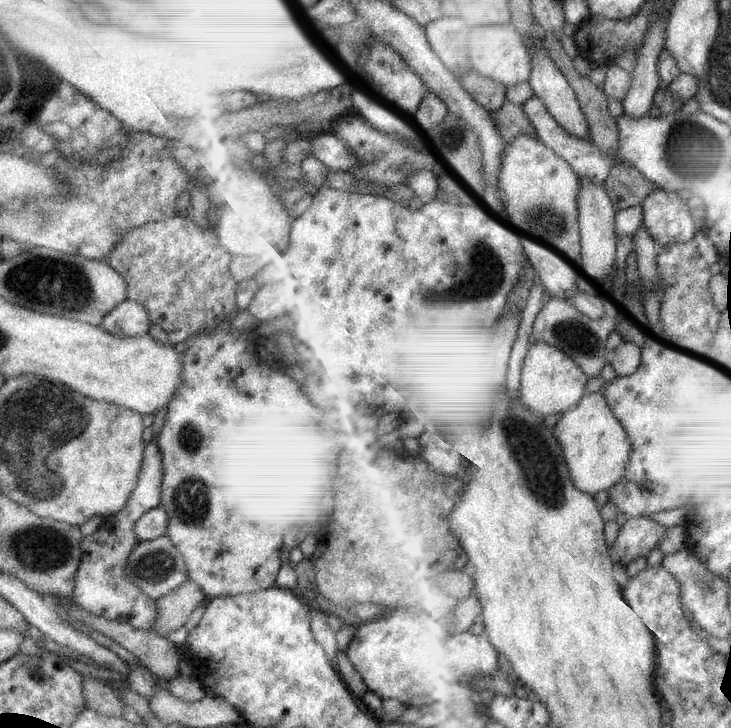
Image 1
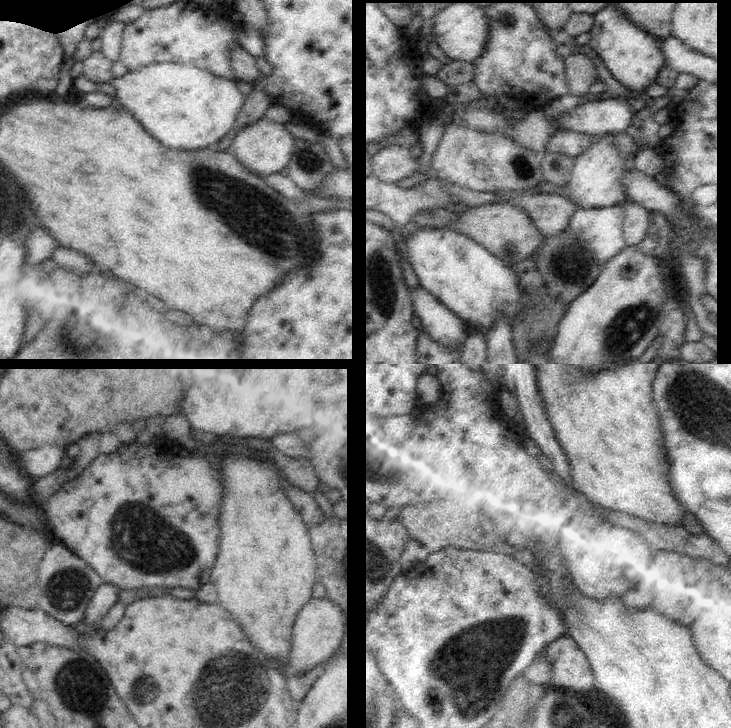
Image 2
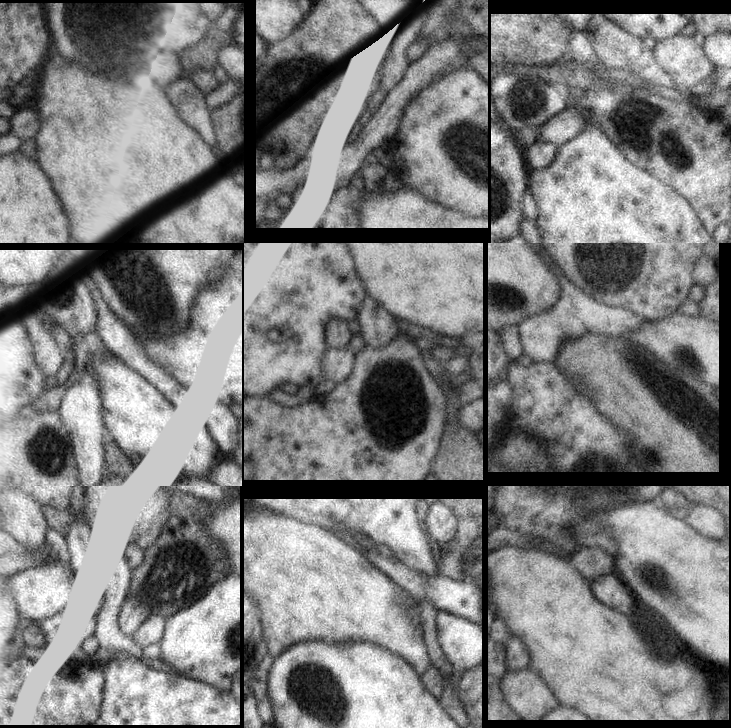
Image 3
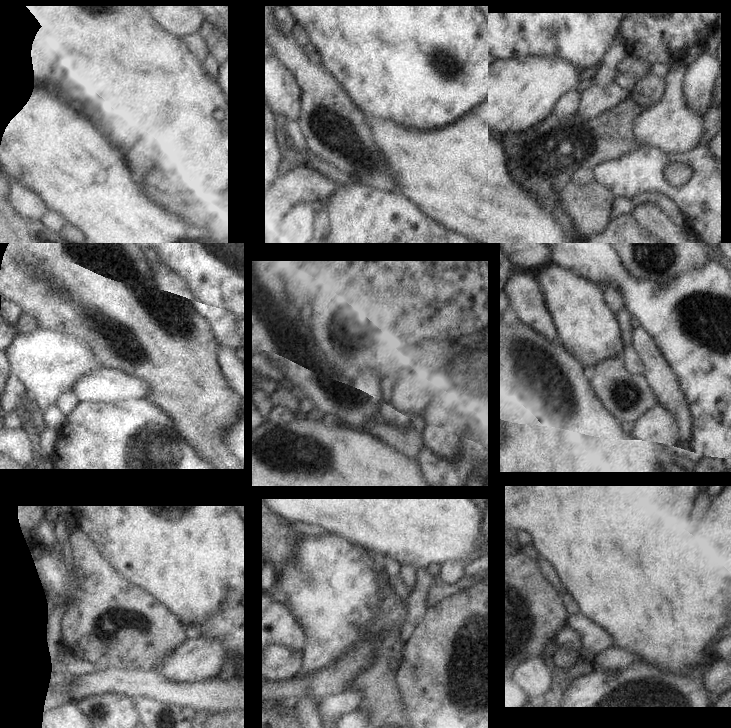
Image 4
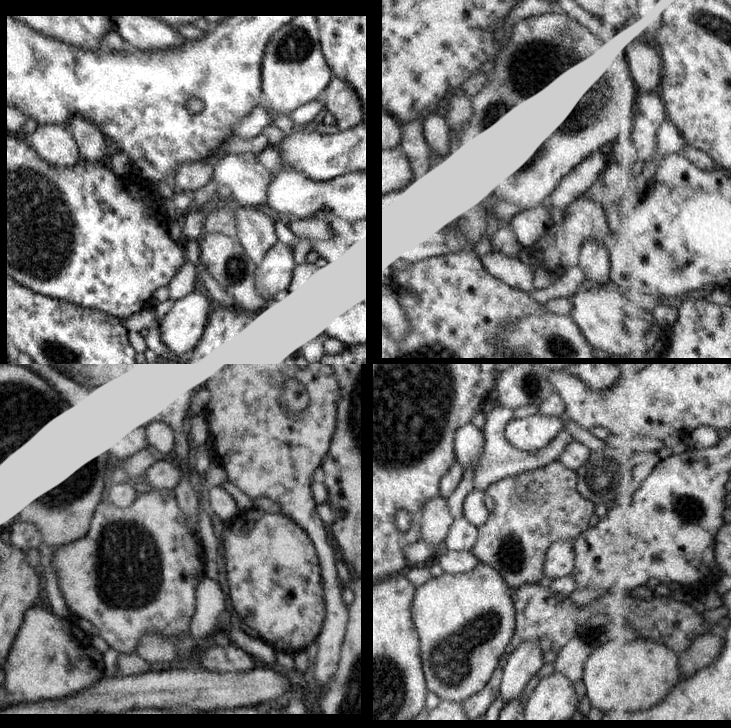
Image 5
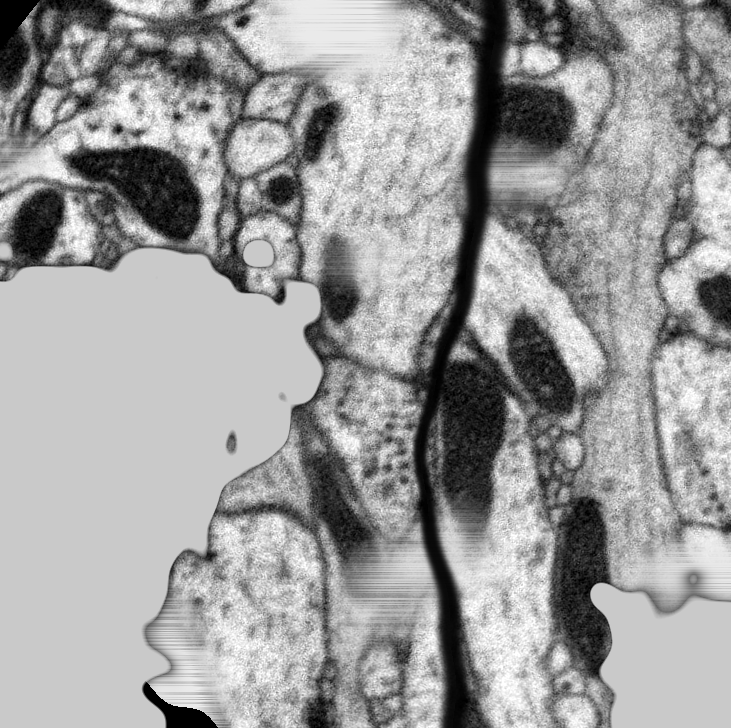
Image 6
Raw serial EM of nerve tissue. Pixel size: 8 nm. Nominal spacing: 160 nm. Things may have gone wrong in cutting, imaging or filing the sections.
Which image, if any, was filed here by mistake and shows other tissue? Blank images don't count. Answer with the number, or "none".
5

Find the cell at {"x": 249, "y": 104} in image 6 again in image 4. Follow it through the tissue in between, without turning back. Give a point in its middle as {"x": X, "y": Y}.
{"x": 662, "y": 378}

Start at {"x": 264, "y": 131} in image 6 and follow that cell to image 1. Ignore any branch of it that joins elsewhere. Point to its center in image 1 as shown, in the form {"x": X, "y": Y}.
{"x": 551, "y": 383}

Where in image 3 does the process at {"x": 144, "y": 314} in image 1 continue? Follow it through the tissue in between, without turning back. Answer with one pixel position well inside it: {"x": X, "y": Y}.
{"x": 538, "y": 335}

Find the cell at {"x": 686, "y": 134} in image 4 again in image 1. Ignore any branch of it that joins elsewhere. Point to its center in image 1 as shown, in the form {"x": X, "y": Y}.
{"x": 498, "y": 52}

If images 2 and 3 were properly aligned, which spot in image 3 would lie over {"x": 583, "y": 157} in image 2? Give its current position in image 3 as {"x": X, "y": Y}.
{"x": 45, "y": 565}

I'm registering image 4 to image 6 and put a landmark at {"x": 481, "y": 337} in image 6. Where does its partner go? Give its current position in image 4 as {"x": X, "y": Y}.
{"x": 380, "y": 463}

